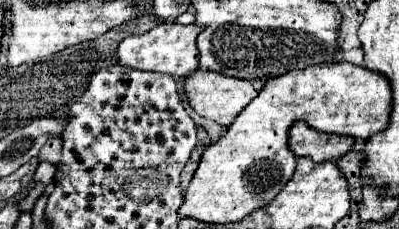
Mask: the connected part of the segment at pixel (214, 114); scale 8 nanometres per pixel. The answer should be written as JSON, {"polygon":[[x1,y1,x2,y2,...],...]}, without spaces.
{"polygon":[[196,71,194,75,184,79,184,91,190,99,192,109,202,117,220,123,222,127,232,125,236,115,260,93,260,89,262,89,260,79,246,81,246,79,226,77,226,75,218,75,218,73,210,73,210,71]]}

